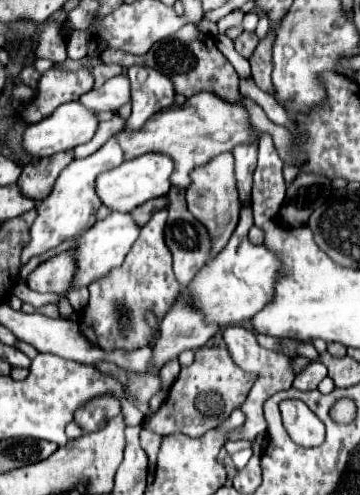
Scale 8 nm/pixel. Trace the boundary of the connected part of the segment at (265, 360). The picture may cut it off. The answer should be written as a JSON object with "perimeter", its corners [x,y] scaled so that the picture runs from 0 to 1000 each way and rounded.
{"perimeter":[[[628,659],[622,663],[622,691],[633,695],[633,707],[650,723],[650,731],[672,743],[672,747],[689,747],[689,752],[711,752],[717,756],[717,768],[706,772],[683,812],[667,820],[667,828],[678,828],[683,836],[683,857],[667,873],[644,873],[639,877],[639,889],[667,889],[667,885],[683,885],[683,889],[706,889],[717,877],[733,877],[744,869],[744,853],[733,844],[733,812],[778,792],[778,788],[800,788],[811,780],[811,768],[817,768],[817,756],[806,747],[806,723],[789,719],[789,715],[772,715],[761,707],[733,707],[717,699],[711,683],[706,683],[706,671],[700,667],[683,667],[678,659]]]}

